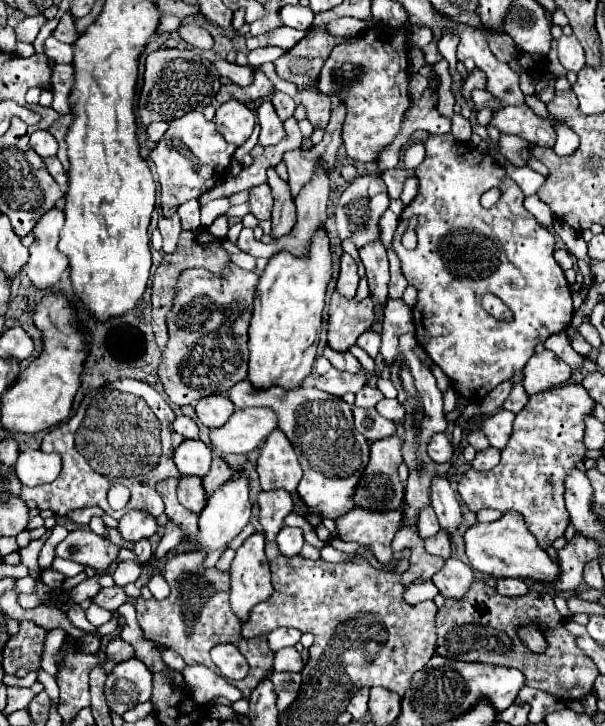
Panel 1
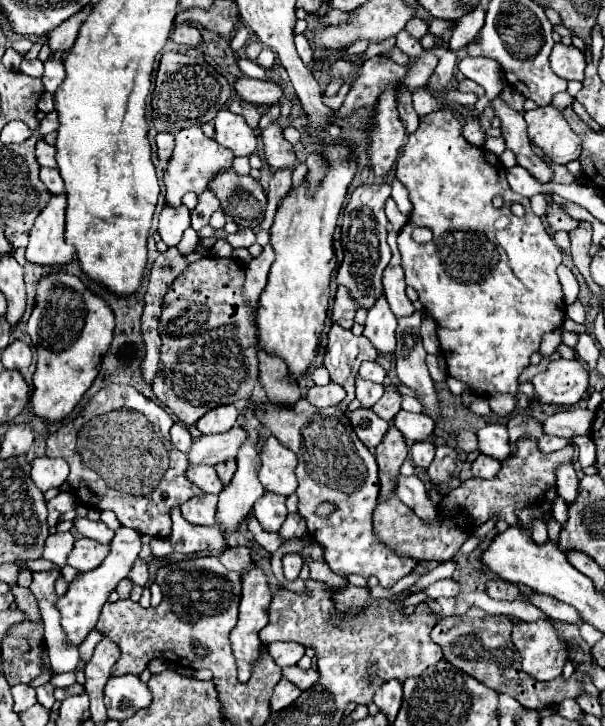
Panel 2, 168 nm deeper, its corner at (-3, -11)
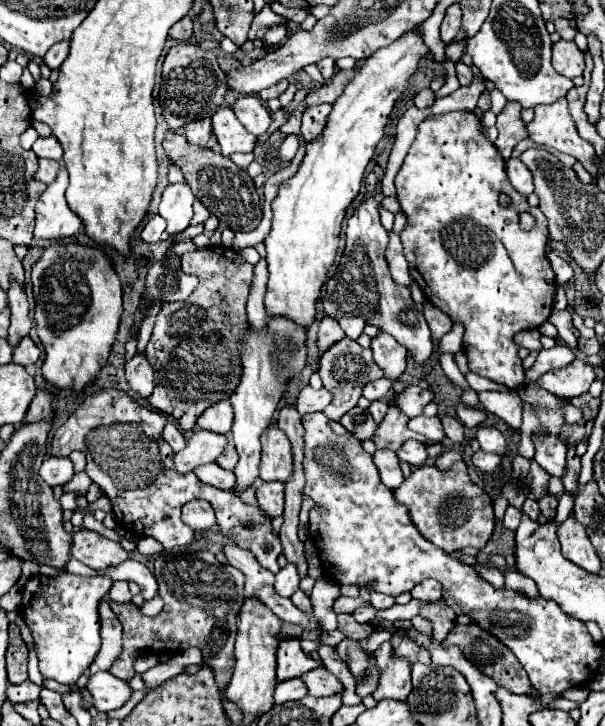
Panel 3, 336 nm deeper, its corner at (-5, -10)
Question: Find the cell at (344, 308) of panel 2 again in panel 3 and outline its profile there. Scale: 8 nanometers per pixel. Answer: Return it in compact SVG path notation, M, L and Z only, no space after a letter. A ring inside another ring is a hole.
M323 317L319 323L319 335L317 335L317 361L323 355L323 351L327 351L327 347L335 345L339 339L343 339L343 329L339 327L337 321L333 321L331 317Z

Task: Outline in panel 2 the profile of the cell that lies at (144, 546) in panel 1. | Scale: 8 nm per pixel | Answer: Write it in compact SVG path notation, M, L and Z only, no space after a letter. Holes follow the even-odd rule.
M137 558L131 572L129 572L129 578L133 580L133 584L139 584L139 586L145 586L147 584L147 562Z

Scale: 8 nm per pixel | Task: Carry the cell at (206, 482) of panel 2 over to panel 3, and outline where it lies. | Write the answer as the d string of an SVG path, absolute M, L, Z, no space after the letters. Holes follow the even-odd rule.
M207 463L207 465L199 465L195 471L193 471L203 483L211 485L211 487L217 487L217 489L225 489L225 491L231 491L235 487L235 473L233 471L227 471L223 467L219 467L217 463Z

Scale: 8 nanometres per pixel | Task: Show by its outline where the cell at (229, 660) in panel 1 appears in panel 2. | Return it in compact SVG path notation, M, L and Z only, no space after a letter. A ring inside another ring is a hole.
M253 564L253 568L249 572L241 574L241 584L243 584L243 592L241 592L241 604L239 604L239 622L237 626L231 630L231 646L233 646L233 654L237 660L237 670L239 670L239 682L247 682L251 676L251 664L259 654L259 630L269 624L269 604L271 604L271 586L267 582L265 570L257 564Z

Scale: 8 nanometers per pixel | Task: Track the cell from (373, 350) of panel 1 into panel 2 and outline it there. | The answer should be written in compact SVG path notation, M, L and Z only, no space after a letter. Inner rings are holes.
M365 362L361 364L359 368L359 374L367 380L373 380L373 382L383 382L385 380L385 370L379 362Z

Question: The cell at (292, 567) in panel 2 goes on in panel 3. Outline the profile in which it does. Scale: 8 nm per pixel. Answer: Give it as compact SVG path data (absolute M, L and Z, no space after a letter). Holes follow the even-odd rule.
M287 563L277 575L275 575L275 591L281 597L291 597L299 589L299 573L293 563Z

